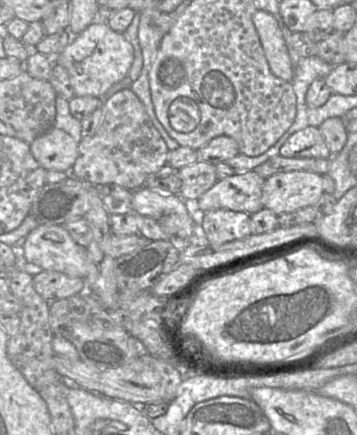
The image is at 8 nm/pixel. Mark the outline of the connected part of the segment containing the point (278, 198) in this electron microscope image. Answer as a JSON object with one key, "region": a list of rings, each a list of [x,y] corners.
{"region":[[[290,171],[265,179],[263,206],[277,215],[314,206],[324,193],[322,175],[309,171]]]}

